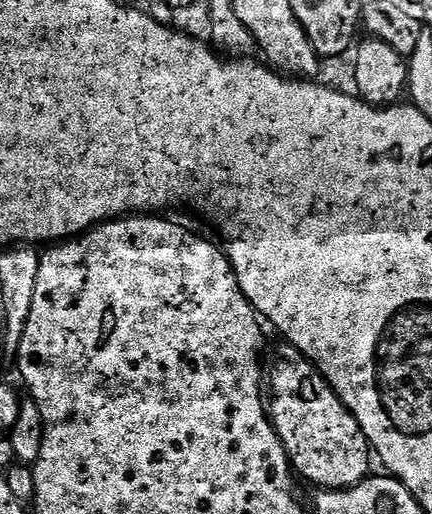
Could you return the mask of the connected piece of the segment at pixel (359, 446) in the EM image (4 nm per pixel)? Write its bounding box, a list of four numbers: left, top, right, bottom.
[269,344,373,490]

